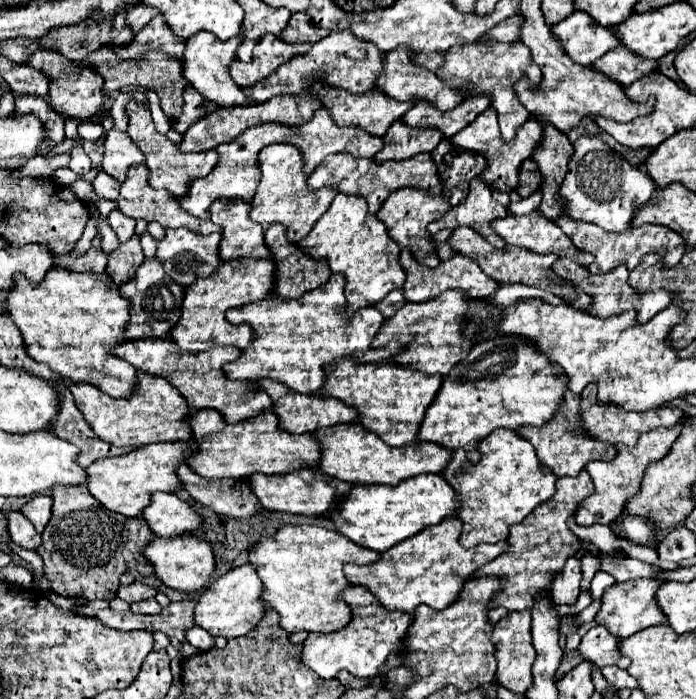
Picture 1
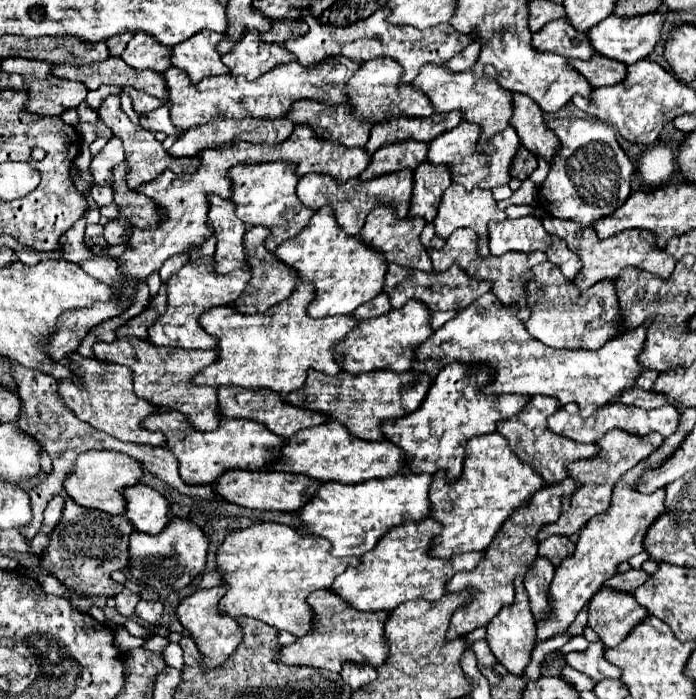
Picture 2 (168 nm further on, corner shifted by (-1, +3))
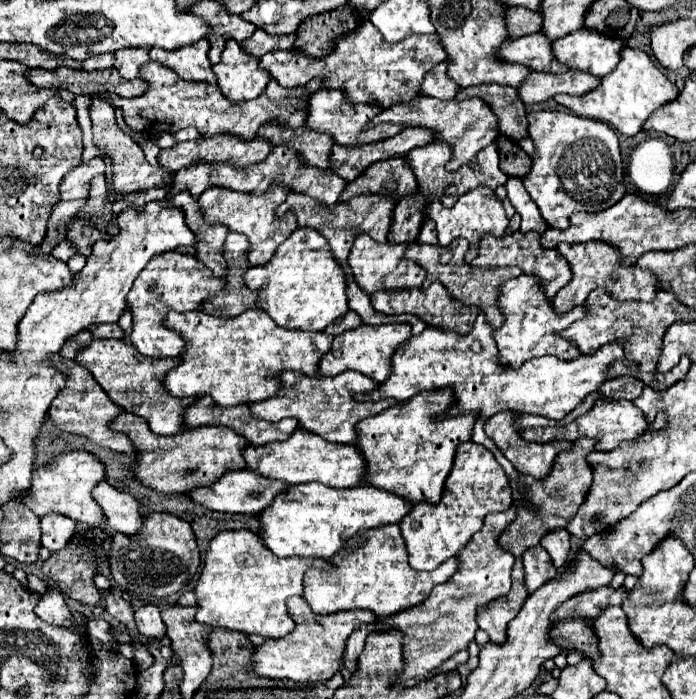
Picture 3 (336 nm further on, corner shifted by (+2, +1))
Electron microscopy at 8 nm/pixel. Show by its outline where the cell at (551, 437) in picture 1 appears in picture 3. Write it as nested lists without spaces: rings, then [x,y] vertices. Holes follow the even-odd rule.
[[[498,412],[496,416],[488,418],[484,422],[486,436],[494,440],[494,444],[520,474],[528,474],[534,478],[548,476],[558,452],[572,448],[572,444],[566,440],[554,440],[548,444],[526,442],[518,436],[518,430],[514,428],[514,416],[516,414],[512,412]]]

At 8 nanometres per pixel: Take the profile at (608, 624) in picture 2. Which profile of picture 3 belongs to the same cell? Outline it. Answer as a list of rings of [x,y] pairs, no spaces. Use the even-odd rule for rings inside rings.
[[[562,620],[558,624],[554,624],[552,632],[550,632],[550,640],[556,640],[556,644],[560,644],[562,652],[580,652],[584,658],[590,660],[598,660],[600,652],[598,652],[598,640],[590,628],[590,620]]]

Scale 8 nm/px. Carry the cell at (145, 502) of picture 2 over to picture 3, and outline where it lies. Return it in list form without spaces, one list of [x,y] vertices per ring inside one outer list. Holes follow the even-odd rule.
[[[100,482],[94,488],[96,502],[100,504],[106,524],[112,532],[120,534],[136,534],[142,524],[142,514],[140,514],[140,504],[132,494],[120,492],[112,488],[108,482]]]

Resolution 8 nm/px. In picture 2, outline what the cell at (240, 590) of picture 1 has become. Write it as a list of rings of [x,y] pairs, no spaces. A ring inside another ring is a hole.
[[[219,584],[219,586],[207,588],[207,590],[197,590],[195,594],[181,600],[177,606],[177,618],[193,634],[199,652],[205,656],[207,668],[215,668],[221,662],[225,662],[227,656],[231,656],[235,652],[235,648],[239,646],[239,642],[243,640],[243,630],[239,630],[237,618],[231,618],[231,616],[219,612],[219,602],[225,596],[225,592],[227,592],[227,584]]]

